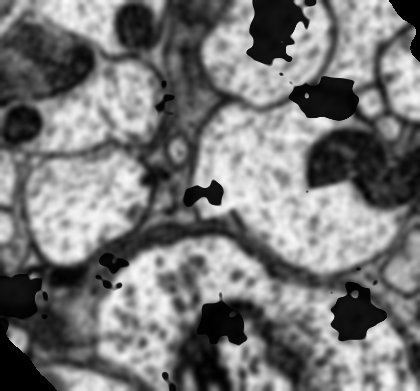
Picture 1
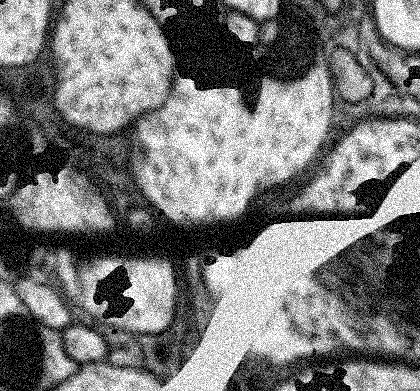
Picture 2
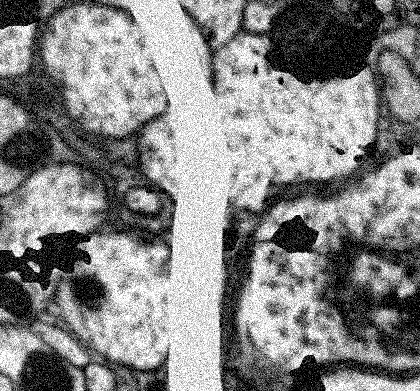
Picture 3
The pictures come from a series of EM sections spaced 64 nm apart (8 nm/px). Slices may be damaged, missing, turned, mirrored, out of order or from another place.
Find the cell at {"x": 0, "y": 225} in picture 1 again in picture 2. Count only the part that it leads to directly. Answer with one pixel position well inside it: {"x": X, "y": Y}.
{"x": 83, "y": 344}

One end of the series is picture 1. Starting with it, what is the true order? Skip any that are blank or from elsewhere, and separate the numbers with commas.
1, 3, 2

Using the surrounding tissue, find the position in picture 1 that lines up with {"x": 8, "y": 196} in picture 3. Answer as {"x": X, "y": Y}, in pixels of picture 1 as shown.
{"x": 104, "y": 60}

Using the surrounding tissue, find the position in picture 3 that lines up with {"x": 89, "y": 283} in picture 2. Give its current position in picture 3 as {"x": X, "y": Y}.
{"x": 98, "y": 330}

